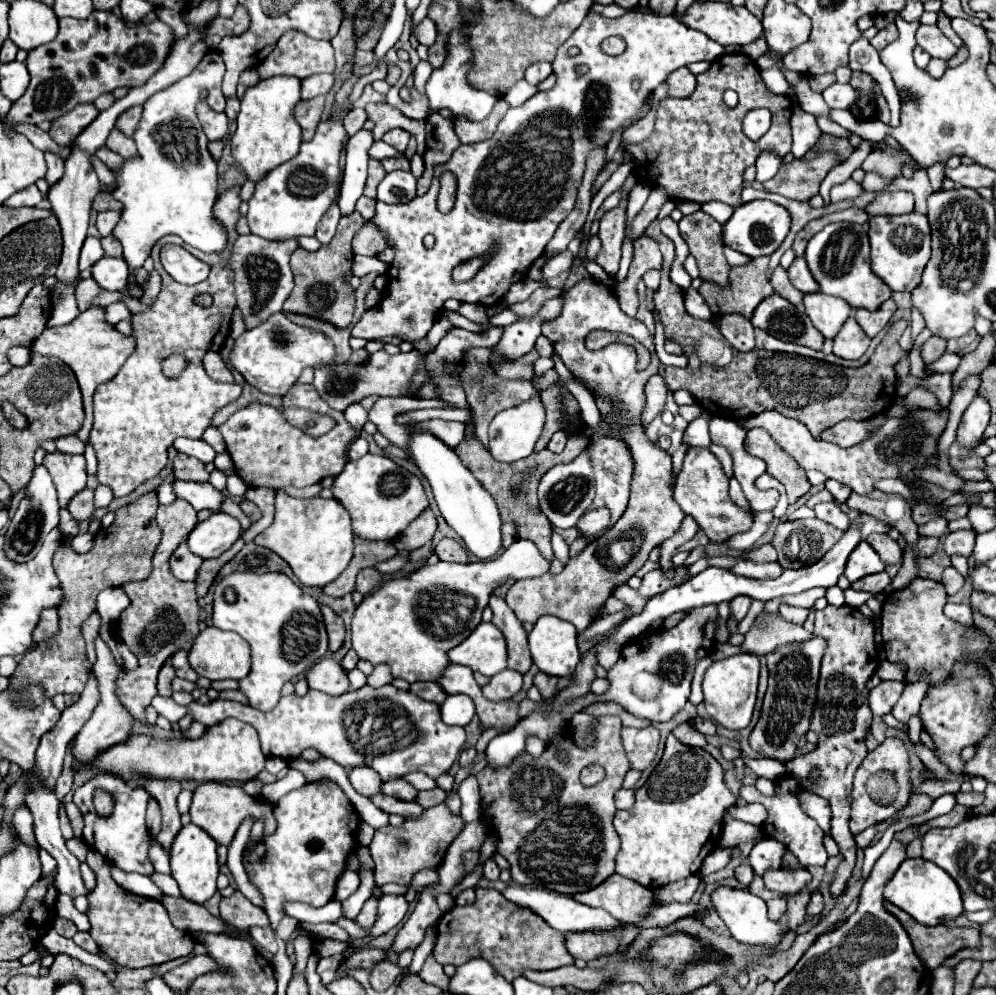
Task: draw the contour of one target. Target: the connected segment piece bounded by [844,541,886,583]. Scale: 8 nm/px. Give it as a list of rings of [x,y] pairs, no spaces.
[[[860,541],[854,549],[854,553],[848,557],[846,561],[846,567],[844,567],[844,575],[848,577],[848,581],[858,581],[860,577],[864,575],[870,575],[870,573],[880,573],[884,571],[886,565],[880,561],[880,557],[876,555],[876,551],[866,543],[866,541]]]

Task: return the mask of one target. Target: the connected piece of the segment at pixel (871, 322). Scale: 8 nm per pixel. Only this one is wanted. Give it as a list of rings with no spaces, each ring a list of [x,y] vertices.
[[[888,299],[876,311],[854,309],[854,319],[862,325],[862,329],[866,331],[868,337],[876,337],[886,327],[886,323],[894,315],[894,311],[896,311],[896,303],[892,299]]]

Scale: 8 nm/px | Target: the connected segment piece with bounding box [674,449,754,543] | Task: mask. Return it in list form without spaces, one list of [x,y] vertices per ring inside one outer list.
[[[690,449],[684,457],[684,467],[674,483],[674,501],[682,507],[686,515],[692,515],[698,525],[704,529],[710,541],[720,543],[736,533],[744,533],[752,527],[754,515],[734,505],[728,495],[728,477],[722,471],[718,459],[710,453],[710,449]]]

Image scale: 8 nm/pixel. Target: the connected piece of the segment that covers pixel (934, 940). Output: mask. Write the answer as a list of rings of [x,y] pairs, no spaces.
[[[886,903],[886,909],[900,919],[906,933],[912,939],[912,945],[916,947],[916,955],[922,959],[922,963],[928,969],[936,969],[946,957],[954,955],[962,947],[980,945],[978,927],[954,927],[954,929],[950,929],[946,925],[924,927],[924,925],[912,921],[912,917],[908,917],[908,913],[904,913],[902,909],[898,909],[892,903]]]

